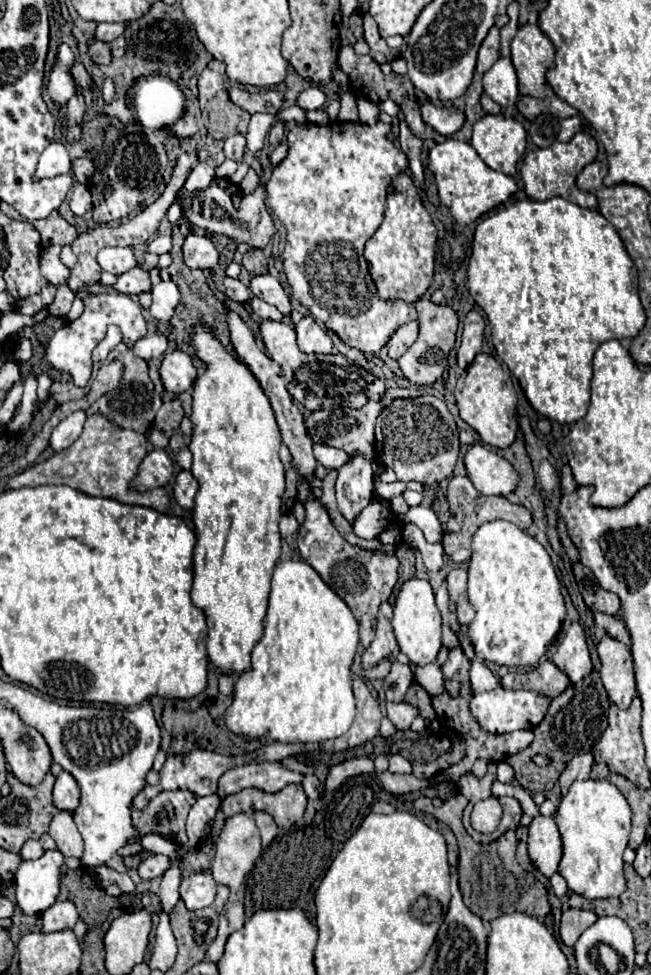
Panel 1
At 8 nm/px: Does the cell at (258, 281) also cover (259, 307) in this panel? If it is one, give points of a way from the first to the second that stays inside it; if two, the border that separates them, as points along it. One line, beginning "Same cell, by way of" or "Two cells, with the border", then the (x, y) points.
Two cells, with the border (252, 296), (272, 304), (286, 319)

